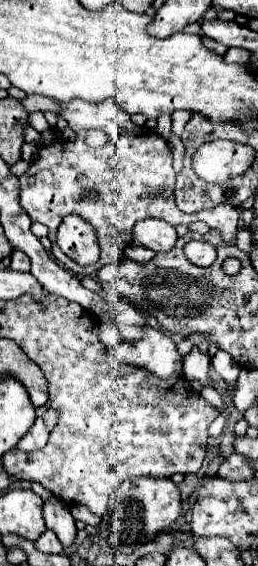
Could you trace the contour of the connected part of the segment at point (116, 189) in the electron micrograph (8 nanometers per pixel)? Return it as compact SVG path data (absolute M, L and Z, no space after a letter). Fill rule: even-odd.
M70 100L64 104L60 116L70 124L78 138L74 142L50 140L42 144L38 160L34 160L26 174L22 174L18 180L22 208L28 212L32 222L42 222L48 226L52 254L64 264L64 268L80 276L92 276L98 272L100 266L120 262L124 248L132 242L132 228L142 218L160 218L172 226L204 220L210 228L216 228L228 244L236 240L238 210L234 206L220 204L214 208L214 214L184 214L182 210L178 210L174 202L176 172L172 168L172 150L164 142L164 138L156 136L152 130L138 128L130 120L130 116L122 116L122 112L114 112L114 108L110 108L108 142L100 148L94 148L88 146L82 138L82 132L102 130L90 128L90 102ZM70 214L84 218L98 232L98 244L102 254L96 264L80 266L74 260L70 260L56 244L56 230L62 224L62 220Z

